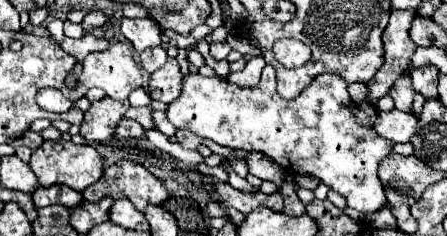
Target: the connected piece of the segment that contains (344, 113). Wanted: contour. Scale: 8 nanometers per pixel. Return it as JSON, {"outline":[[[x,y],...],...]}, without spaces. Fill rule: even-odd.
{"outline":[[[266,65],[260,77],[260,83],[254,87],[238,87],[234,83],[228,83],[220,77],[202,77],[198,73],[190,73],[182,79],[182,95],[172,101],[166,109],[166,115],[170,123],[176,129],[186,129],[196,133],[202,139],[212,139],[218,145],[226,145],[232,149],[242,151],[258,151],[266,157],[270,157],[274,163],[278,163],[286,173],[296,175],[312,175],[322,179],[330,189],[338,191],[346,201],[348,207],[368,215],[376,213],[382,207],[386,207],[386,195],[382,189],[382,183],[378,179],[378,163],[392,151],[394,143],[388,139],[382,139],[374,129],[360,127],[352,115],[352,101],[346,91],[346,81],[342,77],[336,77],[336,73],[324,73],[318,75],[304,93],[294,97],[292,101],[284,99],[276,91],[276,71],[272,65]],[[228,103],[232,103],[234,117],[228,119]]]}

